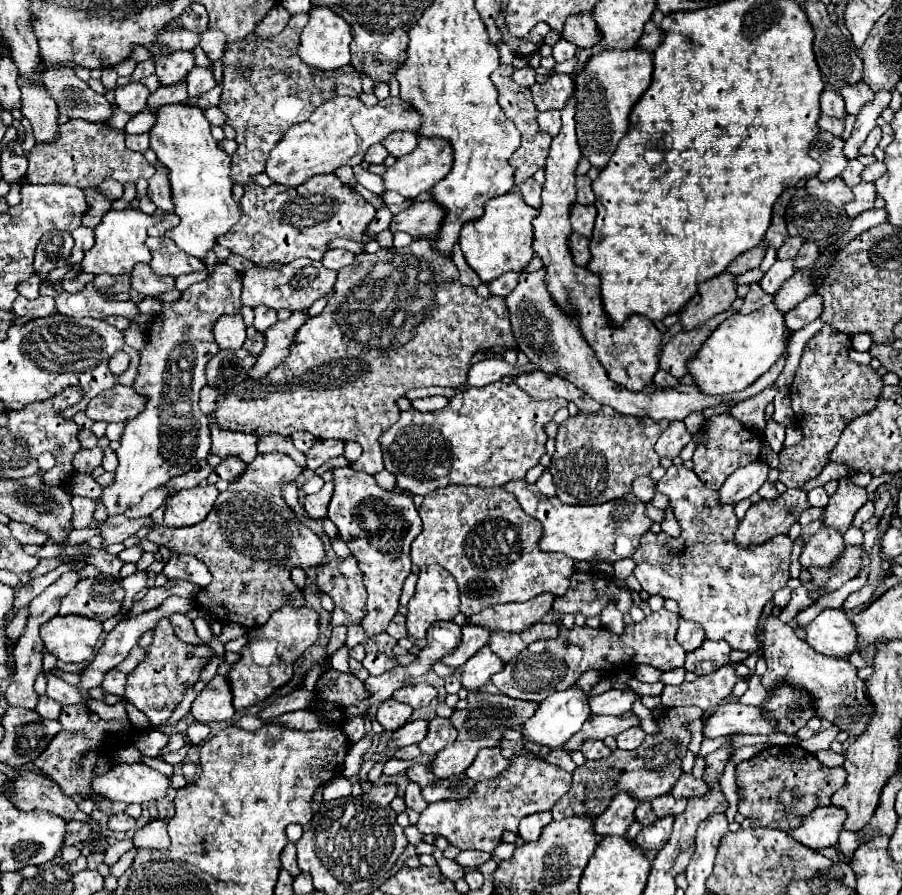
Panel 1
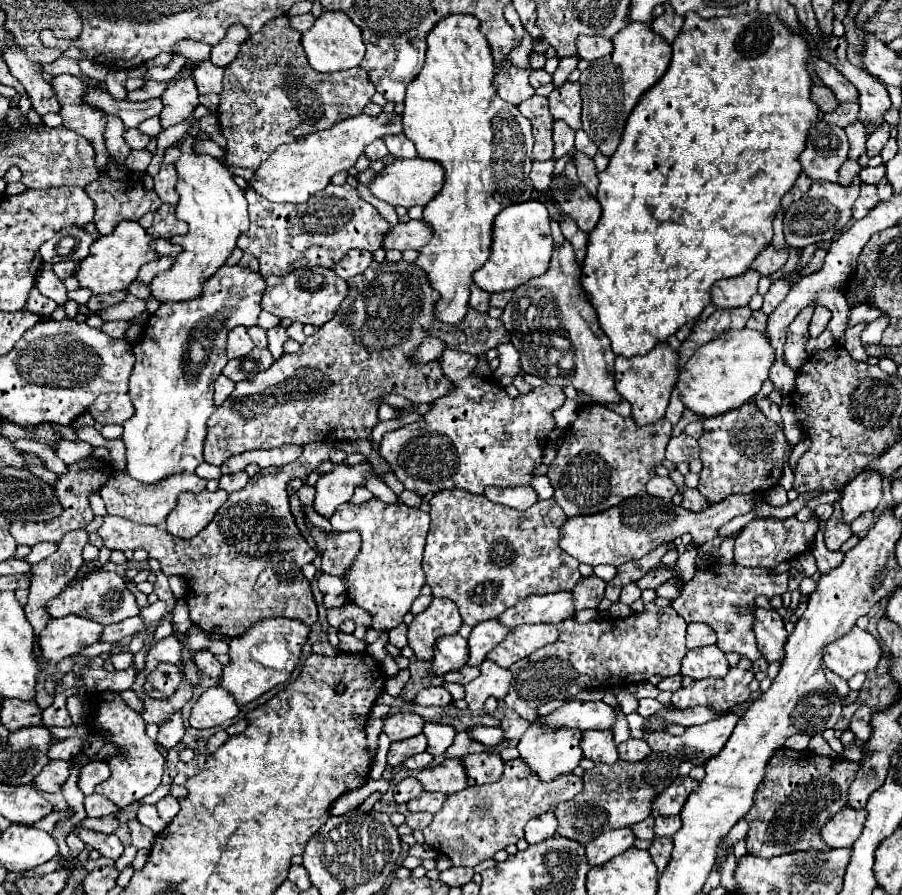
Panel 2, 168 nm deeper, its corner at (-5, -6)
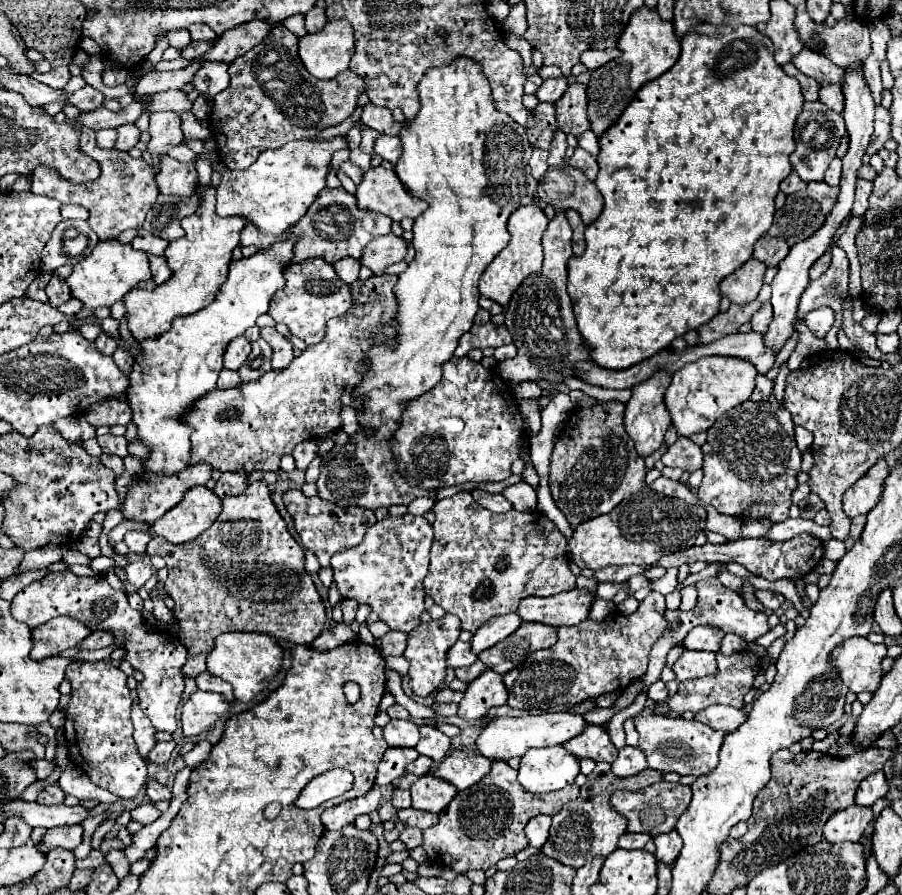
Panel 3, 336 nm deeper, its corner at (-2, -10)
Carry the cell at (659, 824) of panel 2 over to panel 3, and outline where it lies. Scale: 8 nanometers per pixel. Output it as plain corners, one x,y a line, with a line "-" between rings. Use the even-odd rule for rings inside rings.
670,831
670,833
662,833
658,837
654,837
654,843
656,843
656,857
660,863
672,867
676,857
678,857
678,851
682,849
682,839
676,831

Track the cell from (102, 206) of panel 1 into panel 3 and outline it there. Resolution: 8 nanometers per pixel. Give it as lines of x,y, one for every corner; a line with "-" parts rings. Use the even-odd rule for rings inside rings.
84,127
82,135
80,135
80,151
84,155
90,155
100,165
98,179
94,179
90,183
64,183
64,179
52,167
40,165
32,173
32,193
54,197
60,203
84,205
90,213
88,223
98,233
100,241
116,239
126,229
140,229
146,213
156,203
156,197
160,193
156,187
156,181
154,181
154,175
156,175
154,169
144,159
138,161
138,167
128,167
128,165
132,165
132,157
128,153
102,151
96,145
96,133
88,127

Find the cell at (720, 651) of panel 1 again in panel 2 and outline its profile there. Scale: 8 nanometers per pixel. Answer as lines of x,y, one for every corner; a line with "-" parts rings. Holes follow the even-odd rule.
717,645
701,647
697,651
687,651
685,663
681,663
681,675
689,675
693,679
725,677
727,671
729,671
727,657

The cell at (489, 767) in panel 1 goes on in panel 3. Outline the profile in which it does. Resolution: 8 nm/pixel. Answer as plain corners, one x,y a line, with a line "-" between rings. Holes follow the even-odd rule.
452,751
444,761
438,763
438,767
432,771
434,777
440,777
448,783
452,783
458,791
464,791
478,783
486,771
490,771
492,761
478,755
478,751

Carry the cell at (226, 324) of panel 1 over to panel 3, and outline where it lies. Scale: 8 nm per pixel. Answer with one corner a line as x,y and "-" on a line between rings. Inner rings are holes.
238,337
228,343
226,353
224,353
224,367
238,371
238,367
248,359
250,355
250,341
244,337

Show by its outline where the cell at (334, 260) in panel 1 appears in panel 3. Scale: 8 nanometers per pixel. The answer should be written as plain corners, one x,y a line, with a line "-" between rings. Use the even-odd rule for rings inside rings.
346,257
346,259
340,259
338,263
334,263
334,269
336,269
336,273
338,273
338,277
340,277
342,281
346,281
348,285
352,285
352,283
358,279
360,263
358,263
356,259

